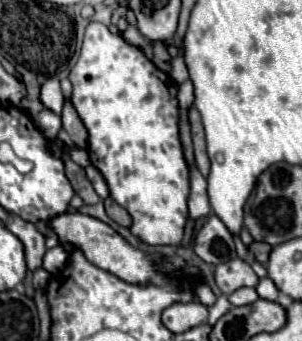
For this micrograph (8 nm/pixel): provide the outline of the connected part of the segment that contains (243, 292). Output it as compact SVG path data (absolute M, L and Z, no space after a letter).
M241 287L235 293L227 295L227 299L231 305L249 305L249 303L255 303L259 299L259 295L253 287Z

